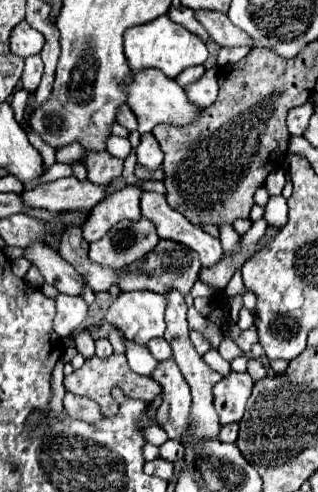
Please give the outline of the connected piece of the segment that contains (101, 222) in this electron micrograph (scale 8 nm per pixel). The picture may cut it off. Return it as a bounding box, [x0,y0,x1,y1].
[82,184,142,244]

